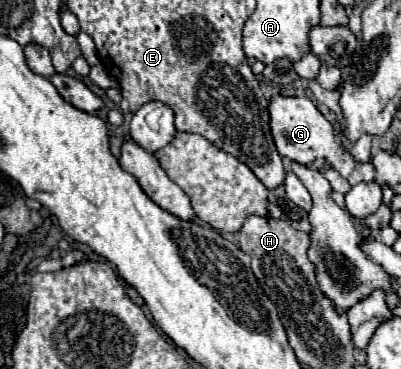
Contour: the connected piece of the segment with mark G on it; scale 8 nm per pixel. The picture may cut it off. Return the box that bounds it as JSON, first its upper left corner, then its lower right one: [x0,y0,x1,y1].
[269,96,375,184]

